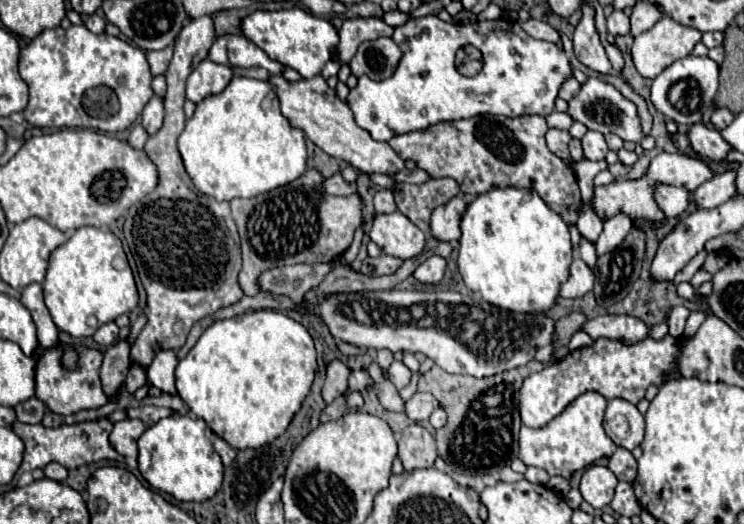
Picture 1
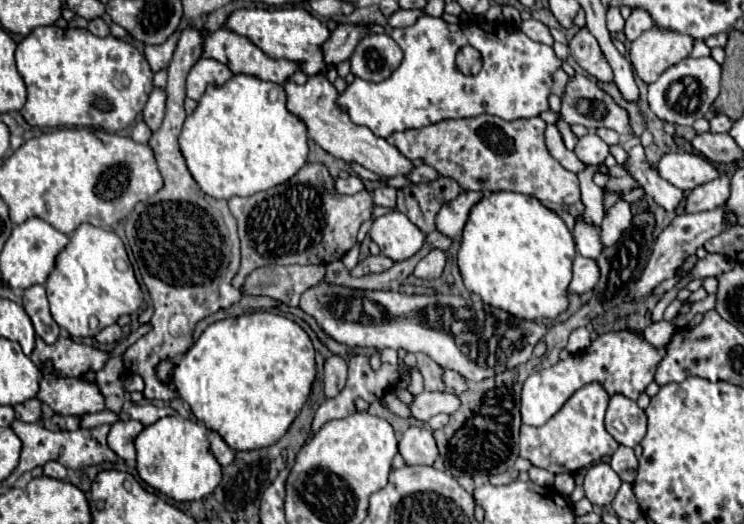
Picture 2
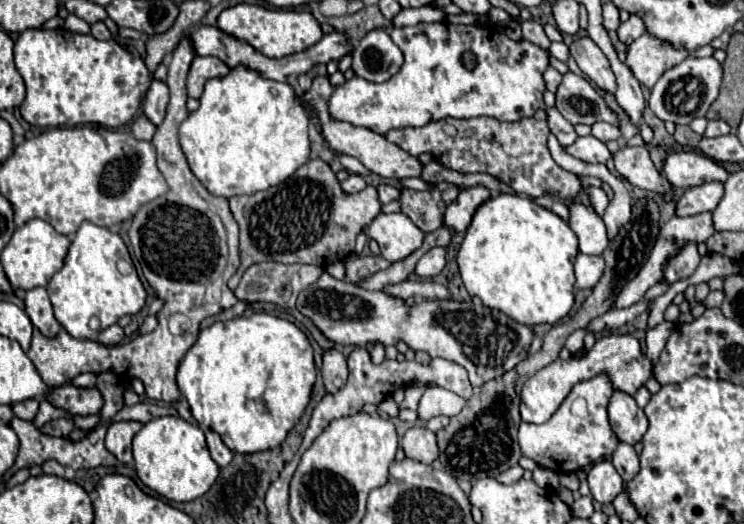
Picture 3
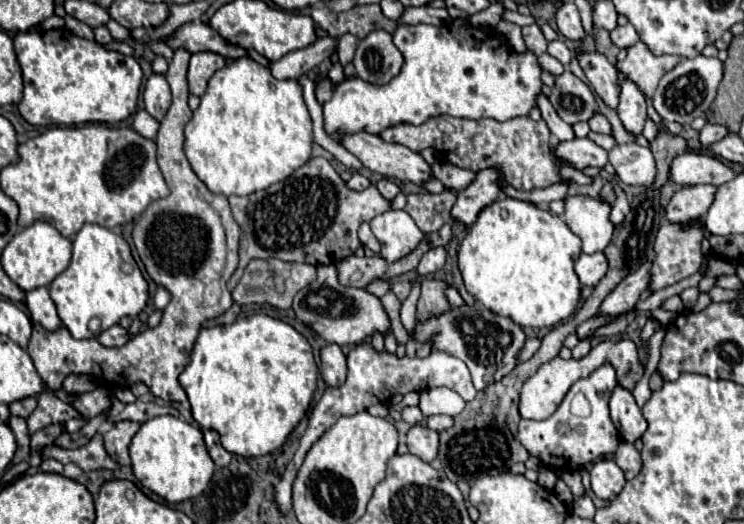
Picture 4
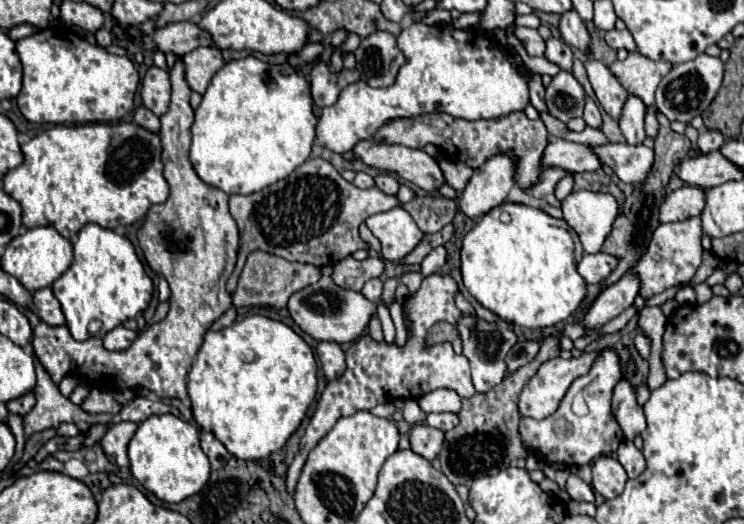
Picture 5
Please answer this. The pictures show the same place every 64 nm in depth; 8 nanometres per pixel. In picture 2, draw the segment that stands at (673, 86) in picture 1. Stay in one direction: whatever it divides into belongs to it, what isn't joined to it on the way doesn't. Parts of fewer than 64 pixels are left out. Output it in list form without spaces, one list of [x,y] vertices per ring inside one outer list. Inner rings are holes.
[[[688,56],[674,64],[672,68],[668,68],[666,72],[662,72],[660,78],[648,86],[648,104],[650,110],[664,122],[692,126],[698,118],[702,118],[710,110],[718,92],[720,92],[720,64],[714,62],[710,56],[708,58]]]

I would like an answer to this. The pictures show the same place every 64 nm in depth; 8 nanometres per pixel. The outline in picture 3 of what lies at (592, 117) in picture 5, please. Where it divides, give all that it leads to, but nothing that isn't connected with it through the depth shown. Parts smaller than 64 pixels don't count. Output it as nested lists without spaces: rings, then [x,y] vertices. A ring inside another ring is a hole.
[[[600,122],[600,124],[592,126],[592,136],[596,136],[602,142],[610,142],[610,140],[618,140],[620,138],[620,130],[612,128],[612,124]]]

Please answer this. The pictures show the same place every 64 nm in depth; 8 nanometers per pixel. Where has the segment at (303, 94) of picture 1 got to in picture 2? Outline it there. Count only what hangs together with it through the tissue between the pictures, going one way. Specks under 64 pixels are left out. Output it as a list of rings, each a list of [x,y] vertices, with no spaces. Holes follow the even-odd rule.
[[[324,74],[308,78],[306,84],[296,84],[288,80],[282,86],[286,92],[288,112],[298,116],[306,124],[308,136],[334,158],[340,158],[344,162],[356,162],[380,176],[402,176],[412,170],[412,162],[402,156],[398,148],[390,146],[384,138],[374,136],[368,128],[360,128],[350,120],[348,112],[338,104],[336,88],[326,80]]]

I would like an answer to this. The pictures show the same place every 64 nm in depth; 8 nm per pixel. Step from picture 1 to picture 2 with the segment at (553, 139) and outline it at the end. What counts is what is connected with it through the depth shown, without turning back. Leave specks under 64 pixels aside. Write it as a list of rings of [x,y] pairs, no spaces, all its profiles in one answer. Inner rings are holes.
[[[548,126],[546,128],[546,146],[550,150],[550,154],[570,172],[580,172],[584,168],[584,164],[574,156],[574,152],[570,152],[566,146],[564,146],[564,140],[562,140],[562,134],[556,126]]]

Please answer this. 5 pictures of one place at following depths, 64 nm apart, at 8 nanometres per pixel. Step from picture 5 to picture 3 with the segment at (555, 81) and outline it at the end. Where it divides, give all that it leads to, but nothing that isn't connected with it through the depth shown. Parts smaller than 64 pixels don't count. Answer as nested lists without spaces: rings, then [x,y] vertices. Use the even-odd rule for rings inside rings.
[[[564,74],[564,80],[556,92],[556,110],[570,124],[588,124],[608,122],[620,128],[618,114],[604,102],[596,88],[578,74]]]

